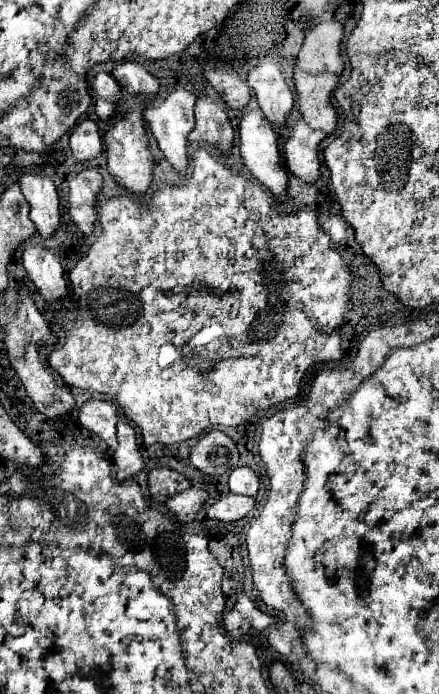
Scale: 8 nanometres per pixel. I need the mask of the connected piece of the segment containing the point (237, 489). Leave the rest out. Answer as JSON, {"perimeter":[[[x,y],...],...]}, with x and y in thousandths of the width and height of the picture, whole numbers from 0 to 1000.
{"perimeter":[[[563,671],[535,674],[522,686],[522,706],[531,712],[558,712],[558,715],[585,715],[590,706],[590,692],[581,680]]]}

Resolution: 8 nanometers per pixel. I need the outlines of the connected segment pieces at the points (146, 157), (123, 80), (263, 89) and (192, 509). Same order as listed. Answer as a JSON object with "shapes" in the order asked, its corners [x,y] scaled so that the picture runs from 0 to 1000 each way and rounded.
{"shapes":[[[[317,159],[294,161],[280,173],[267,173],[248,190],[239,193],[239,216],[244,216],[244,242],[271,268],[321,282],[335,277],[349,259],[349,222],[339,216],[335,193],[326,184],[326,164]]],[[[312,89],[267,92],[257,110],[303,138],[358,138],[362,133],[358,112],[344,110],[326,92]]],[[[617,84],[585,86],[581,98],[563,110],[563,118],[576,127],[604,170],[631,182],[649,182],[654,164],[667,156],[667,135],[631,92]]],[[[435,700],[431,706],[394,715],[380,723],[380,732],[408,746],[408,752],[435,755],[444,749],[444,741],[458,735],[458,729],[467,726],[472,718],[476,718],[476,712],[467,706],[453,706],[453,703]]]]}

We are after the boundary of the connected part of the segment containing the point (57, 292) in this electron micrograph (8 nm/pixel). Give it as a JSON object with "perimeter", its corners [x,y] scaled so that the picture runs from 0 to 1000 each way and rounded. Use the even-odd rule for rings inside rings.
{"perimeter":[[[62,349],[52,363],[52,383],[66,395],[66,403],[84,412],[84,421],[103,429],[103,435],[130,438],[153,427],[144,386],[121,360],[107,360],[80,349]]]}

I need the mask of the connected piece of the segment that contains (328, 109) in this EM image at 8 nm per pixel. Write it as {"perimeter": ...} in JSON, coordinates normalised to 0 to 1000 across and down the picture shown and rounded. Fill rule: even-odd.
{"perimeter":[[[672,101],[672,130],[681,138],[681,161],[713,187],[759,193],[768,187],[768,159],[754,150],[754,133],[772,112],[763,107],[699,107]]]}

